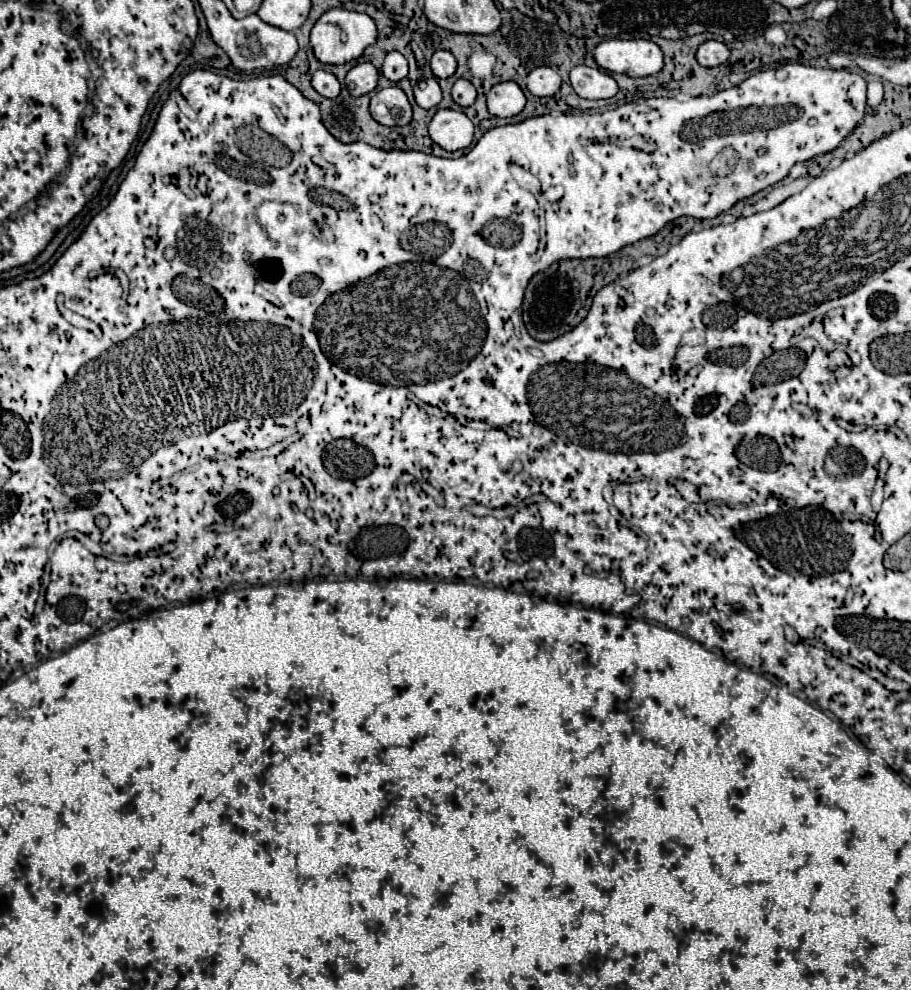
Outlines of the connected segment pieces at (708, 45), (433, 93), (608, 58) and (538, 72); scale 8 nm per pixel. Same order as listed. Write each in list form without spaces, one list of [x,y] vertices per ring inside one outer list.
[[[708,40],[708,42],[700,44],[700,48],[696,52],[696,60],[706,68],[724,64],[728,60],[728,56],[730,56],[730,50],[726,48],[724,42],[718,42],[718,40]]]
[[[436,78],[420,80],[420,82],[414,86],[414,100],[416,100],[418,106],[422,106],[422,108],[438,106],[440,100],[442,100],[442,90],[440,90]]]
[[[604,40],[594,50],[594,60],[608,72],[650,76],[662,70],[664,54],[652,40]]]
[[[548,66],[534,68],[526,78],[526,88],[540,98],[554,96],[560,90],[560,76]]]

